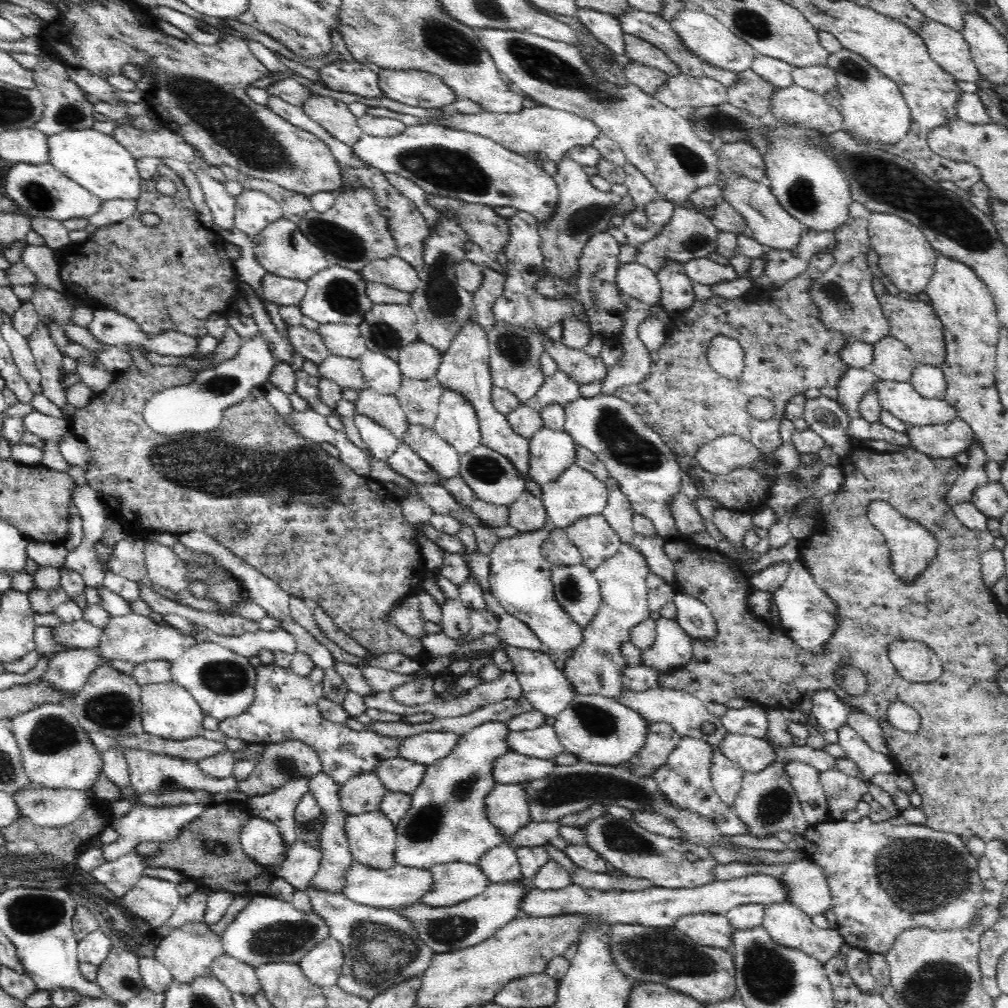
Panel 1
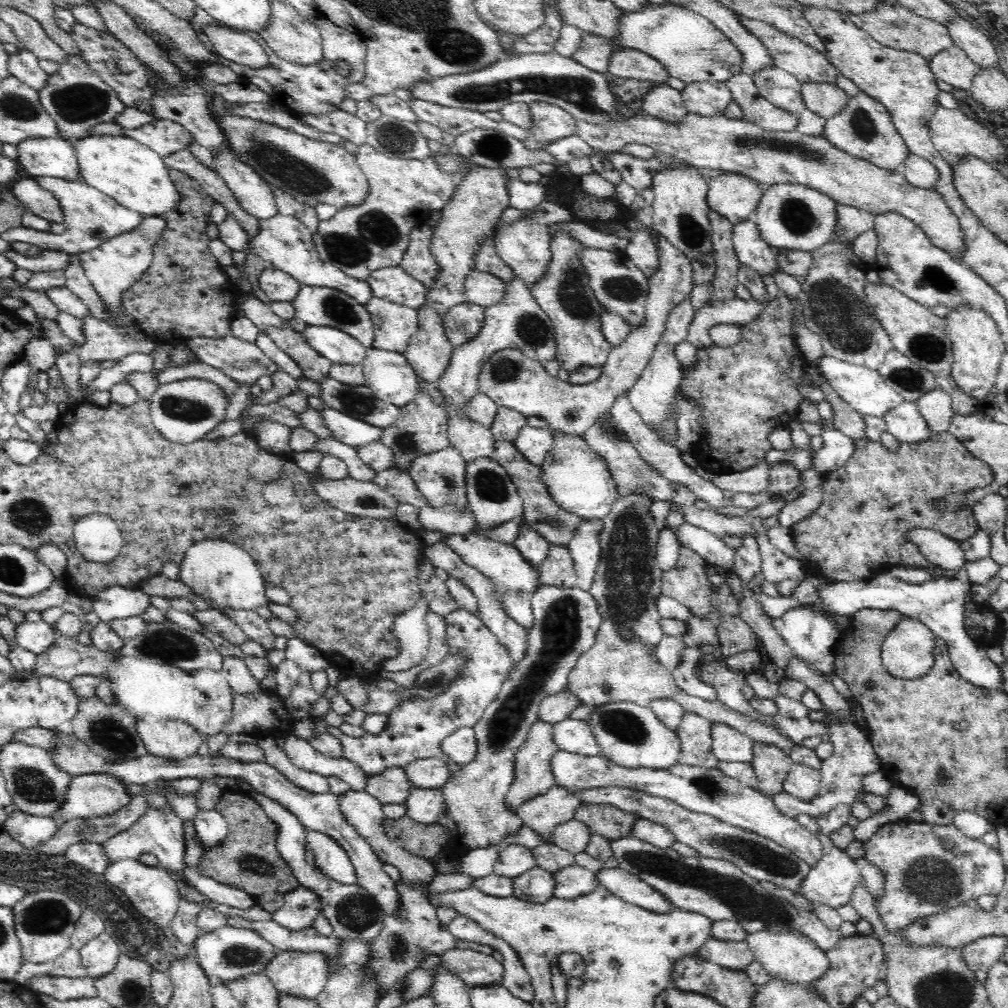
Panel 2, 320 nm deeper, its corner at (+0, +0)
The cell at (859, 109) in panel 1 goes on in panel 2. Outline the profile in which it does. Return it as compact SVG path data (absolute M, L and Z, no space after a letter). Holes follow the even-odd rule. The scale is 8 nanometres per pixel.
M862 90L856 96L850 97L844 108L827 119L822 135L828 137L832 144L838 145L838 148L879 167L892 169L892 172L902 166L910 153L894 124L890 109L878 97L872 97Z

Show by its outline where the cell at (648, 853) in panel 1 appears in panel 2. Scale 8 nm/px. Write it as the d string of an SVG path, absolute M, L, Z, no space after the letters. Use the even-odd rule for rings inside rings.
M631 834L625 837L620 837L610 841L613 857L618 861L618 867L635 874L638 879L646 882L654 891L660 892L664 900L670 903L670 912L674 910L698 912L704 916L712 918L712 920L738 920L744 925L745 930L750 934L760 932L761 930L771 930L771 932L802 932L811 940L818 942L821 948L828 952L834 950L843 939L840 931L834 931L829 926L826 926L820 918L805 910L795 907L787 900L776 897L764 890L758 880L747 876L735 864L727 860L710 858L707 856L681 856L672 849L660 848L658 845L650 844L645 840L640 840L638 837L633 837Z

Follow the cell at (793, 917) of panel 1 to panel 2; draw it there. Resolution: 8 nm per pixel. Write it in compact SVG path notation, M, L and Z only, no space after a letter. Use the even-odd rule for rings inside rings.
M761 930L750 933L747 944L754 955L754 960L762 963L771 978L780 977L786 981L816 982L829 968L829 958L818 942L811 940L806 934L799 932L771 932Z

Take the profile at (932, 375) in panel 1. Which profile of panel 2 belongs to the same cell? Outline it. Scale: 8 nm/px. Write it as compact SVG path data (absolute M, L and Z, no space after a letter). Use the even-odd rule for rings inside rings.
M936 384L936 388L926 392L917 401L917 406L934 434L949 431L952 416L955 414L949 394L940 386Z

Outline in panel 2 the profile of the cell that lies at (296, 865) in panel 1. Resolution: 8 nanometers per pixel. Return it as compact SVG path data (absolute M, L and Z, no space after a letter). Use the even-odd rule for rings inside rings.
M308 832L308 849L314 854L316 868L341 884L357 884L356 871L347 852L327 834L323 832Z

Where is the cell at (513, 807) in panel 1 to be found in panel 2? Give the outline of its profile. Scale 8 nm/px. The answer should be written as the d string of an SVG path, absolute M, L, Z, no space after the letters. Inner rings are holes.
M537 720L528 733L526 742L522 744L515 756L514 780L505 796L507 806L514 813L520 810L522 804L526 804L528 800L532 800L536 796L546 794L556 784L549 765L551 756L558 751L553 740L551 740L552 727L552 724L544 724Z

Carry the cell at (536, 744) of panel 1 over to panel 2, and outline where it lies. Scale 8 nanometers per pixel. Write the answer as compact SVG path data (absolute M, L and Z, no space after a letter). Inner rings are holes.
M564 718L553 724L551 740L558 751L576 753L584 756L600 756L594 735L585 720Z

